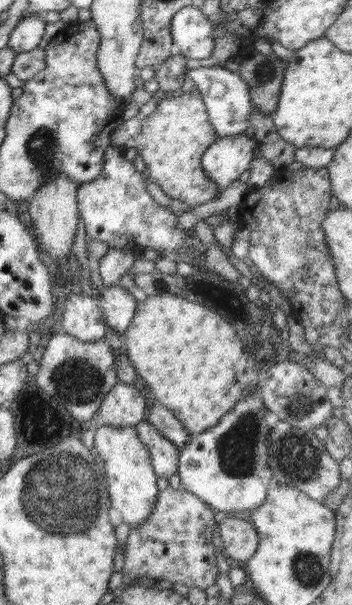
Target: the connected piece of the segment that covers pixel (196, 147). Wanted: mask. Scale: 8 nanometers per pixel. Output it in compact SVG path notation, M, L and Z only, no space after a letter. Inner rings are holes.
M188 87L180 93L168 95L167 99L162 99L157 104L149 116L145 116L145 119L132 117L129 120L123 120L120 126L112 130L110 137L112 145L124 150L135 148L140 153L144 164L146 164L147 175L161 186L166 196L183 200L186 204L194 207L220 195L215 182L206 176L201 165L202 154L218 138L214 127L208 122L208 113L201 96L200 91L195 87Z

